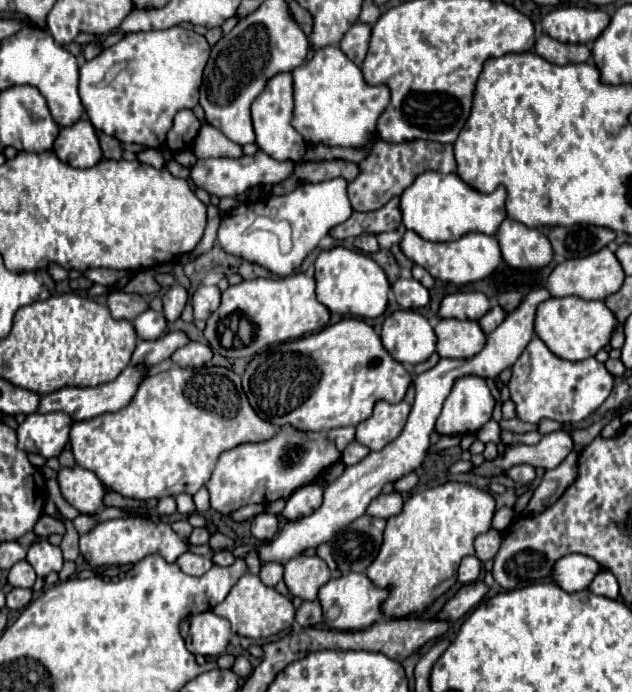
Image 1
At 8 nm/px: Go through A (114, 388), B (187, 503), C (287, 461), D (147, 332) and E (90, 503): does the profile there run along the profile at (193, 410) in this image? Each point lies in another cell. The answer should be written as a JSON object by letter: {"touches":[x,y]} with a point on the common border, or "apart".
{"A":{"touches":[114,411]},"B":{"touches":[184,492]},"C":{"touches":[235,447]},"D":"apart","E":{"touches":[93,473]}}

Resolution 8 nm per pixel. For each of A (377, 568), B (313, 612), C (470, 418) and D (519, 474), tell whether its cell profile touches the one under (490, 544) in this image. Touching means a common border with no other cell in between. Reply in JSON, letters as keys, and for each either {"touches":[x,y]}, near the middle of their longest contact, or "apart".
{"A":{"touches":[476,537]},"B":"apart","C":"apart","D":"apart"}

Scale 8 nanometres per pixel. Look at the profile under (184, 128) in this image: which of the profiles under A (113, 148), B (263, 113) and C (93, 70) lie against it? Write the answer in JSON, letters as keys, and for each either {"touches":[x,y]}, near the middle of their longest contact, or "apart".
{"A":"apart","B":"apart","C":{"touches":[172,123]}}

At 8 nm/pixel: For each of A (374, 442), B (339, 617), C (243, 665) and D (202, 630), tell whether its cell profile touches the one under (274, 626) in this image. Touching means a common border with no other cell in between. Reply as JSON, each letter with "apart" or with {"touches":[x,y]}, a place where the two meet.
{"A":"apart","B":"apart","C":"apart","D":{"touches":[225,619]}}

